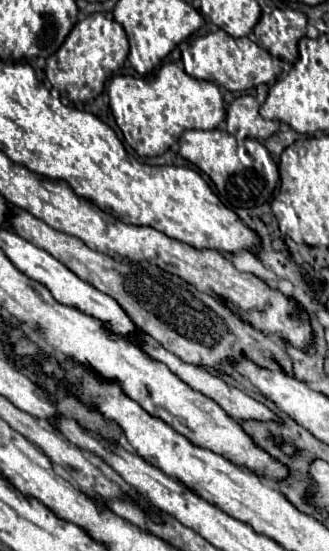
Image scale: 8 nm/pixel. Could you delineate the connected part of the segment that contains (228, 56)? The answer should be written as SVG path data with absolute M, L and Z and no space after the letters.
M224 30L210 32L192 41L183 41L179 49L184 70L188 75L214 82L230 92L242 92L258 84L268 84L277 77L283 65L282 60L270 56L268 50L260 48L250 38L232 38Z

